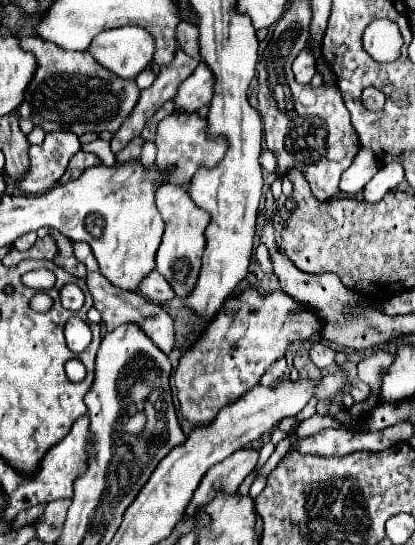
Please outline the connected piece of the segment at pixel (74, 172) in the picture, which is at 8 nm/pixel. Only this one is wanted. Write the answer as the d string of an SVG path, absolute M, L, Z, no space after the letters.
M84 150L76 152L76 154L72 156L70 164L68 164L68 170L66 170L64 176L60 178L60 184L66 184L66 182L70 182L70 180L76 180L76 178L78 178L86 168L90 168L90 166L94 166L94 154L84 152Z

